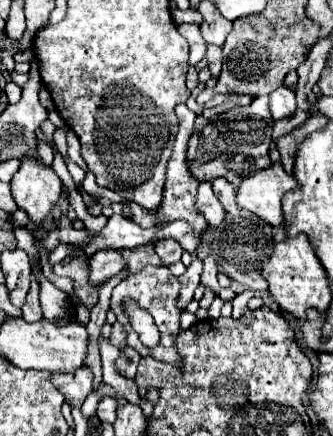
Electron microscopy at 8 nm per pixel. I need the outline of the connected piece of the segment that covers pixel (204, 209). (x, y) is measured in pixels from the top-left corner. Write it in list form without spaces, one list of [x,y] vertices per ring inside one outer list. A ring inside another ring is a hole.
[[[202,182],[198,186],[196,208],[206,218],[206,222],[208,222],[210,228],[218,228],[220,222],[224,220],[224,208],[222,208],[220,200],[212,192],[212,184],[208,184],[208,182]]]

